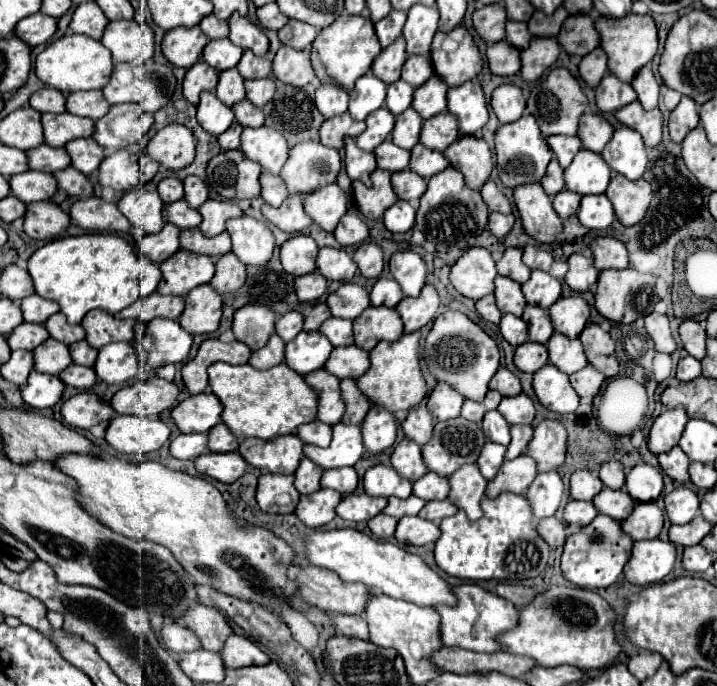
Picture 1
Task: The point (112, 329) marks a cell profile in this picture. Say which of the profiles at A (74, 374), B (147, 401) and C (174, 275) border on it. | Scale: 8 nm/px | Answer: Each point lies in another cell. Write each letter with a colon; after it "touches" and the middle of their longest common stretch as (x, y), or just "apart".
A: apart
B: apart
C: apart

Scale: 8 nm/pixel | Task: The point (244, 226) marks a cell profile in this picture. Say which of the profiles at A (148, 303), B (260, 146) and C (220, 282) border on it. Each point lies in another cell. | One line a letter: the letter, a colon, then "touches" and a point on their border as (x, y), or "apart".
A: apart
B: apart
C: touches (238, 258)

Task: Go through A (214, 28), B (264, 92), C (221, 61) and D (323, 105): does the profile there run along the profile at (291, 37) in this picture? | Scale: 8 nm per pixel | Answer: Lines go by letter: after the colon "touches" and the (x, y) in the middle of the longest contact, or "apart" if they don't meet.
A: apart
B: apart
C: apart
D: apart

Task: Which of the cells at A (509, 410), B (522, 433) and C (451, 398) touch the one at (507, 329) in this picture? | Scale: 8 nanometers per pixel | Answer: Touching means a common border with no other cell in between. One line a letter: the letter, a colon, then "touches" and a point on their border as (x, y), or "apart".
A: apart
B: apart
C: apart

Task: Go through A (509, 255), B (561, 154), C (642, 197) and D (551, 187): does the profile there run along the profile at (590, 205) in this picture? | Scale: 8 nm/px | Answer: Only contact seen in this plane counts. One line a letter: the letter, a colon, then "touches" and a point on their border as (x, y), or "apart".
A: apart
B: apart
C: touches (612, 205)
D: apart

